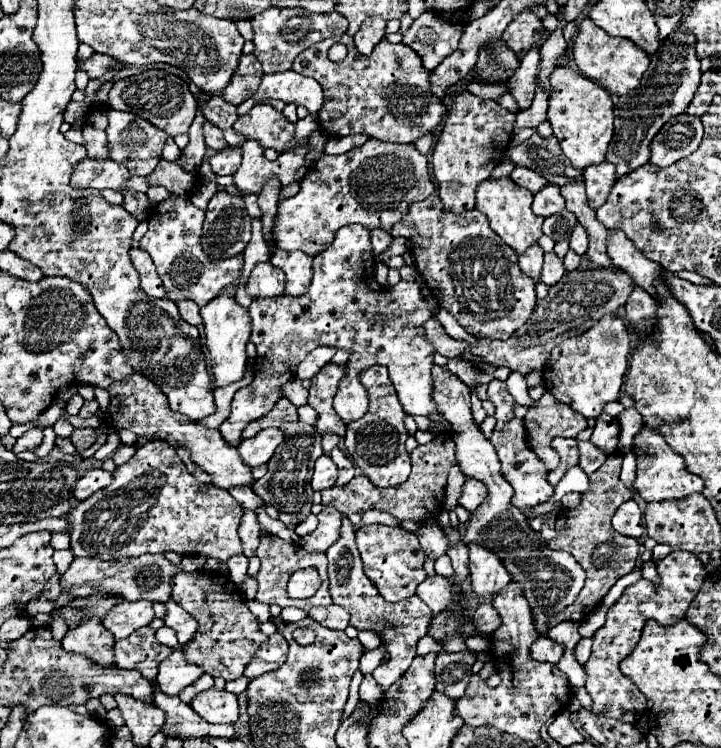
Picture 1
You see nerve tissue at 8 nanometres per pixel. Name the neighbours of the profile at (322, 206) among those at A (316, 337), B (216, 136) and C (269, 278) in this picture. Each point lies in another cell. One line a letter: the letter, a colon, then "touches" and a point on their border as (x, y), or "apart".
A: touches (339, 229)
B: apart
C: apart

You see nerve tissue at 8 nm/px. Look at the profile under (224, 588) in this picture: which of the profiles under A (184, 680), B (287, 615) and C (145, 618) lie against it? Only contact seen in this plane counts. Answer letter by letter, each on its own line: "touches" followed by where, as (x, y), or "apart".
A: touches (190, 661)
B: apart
C: apart

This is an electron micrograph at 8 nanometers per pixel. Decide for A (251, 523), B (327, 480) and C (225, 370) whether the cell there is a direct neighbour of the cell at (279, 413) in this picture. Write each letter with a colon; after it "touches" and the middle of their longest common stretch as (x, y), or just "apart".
A: apart
B: apart
C: apart

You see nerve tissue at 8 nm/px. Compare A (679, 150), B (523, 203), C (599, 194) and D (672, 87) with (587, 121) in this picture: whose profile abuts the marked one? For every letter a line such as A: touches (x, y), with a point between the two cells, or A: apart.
A: apart
B: apart
C: touches (593, 164)
D: touches (612, 129)

